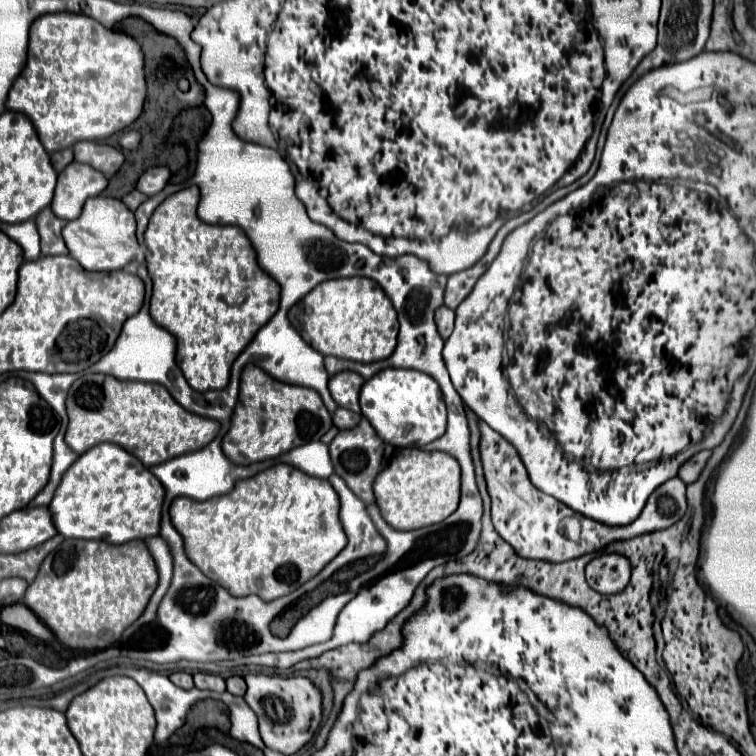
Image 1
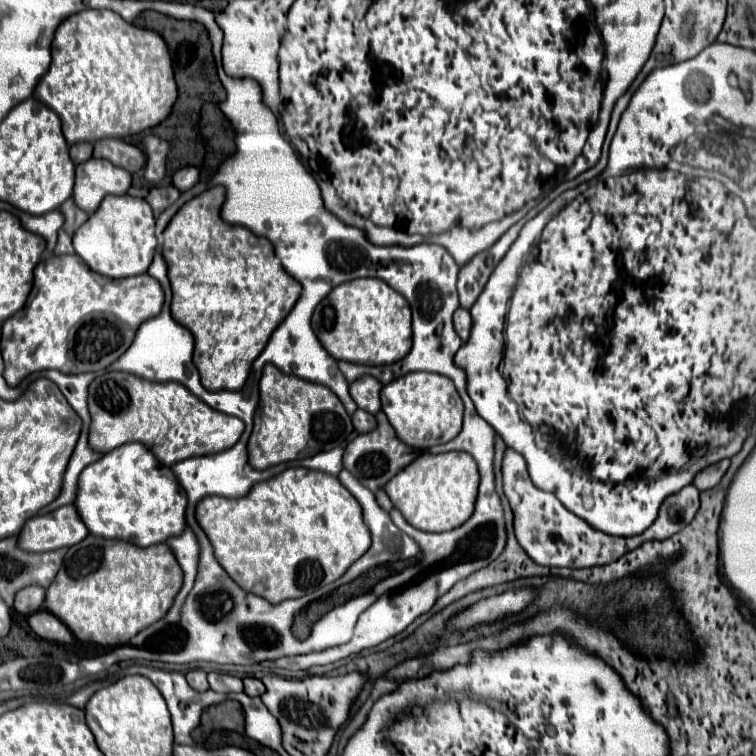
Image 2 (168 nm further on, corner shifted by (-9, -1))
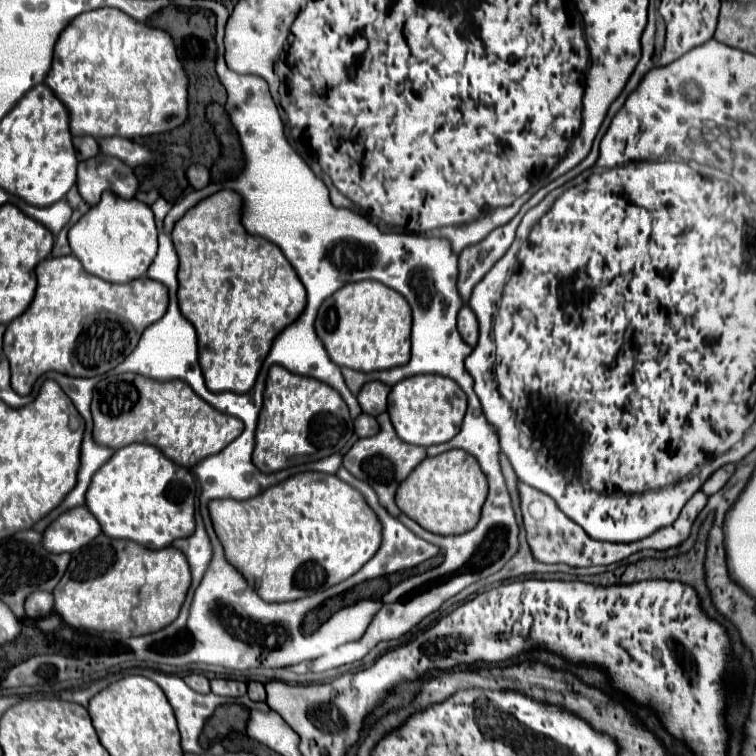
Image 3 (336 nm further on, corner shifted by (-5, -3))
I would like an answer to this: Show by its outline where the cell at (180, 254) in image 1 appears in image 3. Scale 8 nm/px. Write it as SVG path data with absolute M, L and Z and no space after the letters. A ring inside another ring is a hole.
M221 189L191 207L173 227L173 245L179 255L177 303L187 321L197 331L199 365L209 391L247 393L275 335L293 323L305 307L305 287L281 249L259 235L249 235L241 225L241 197L231 189Z

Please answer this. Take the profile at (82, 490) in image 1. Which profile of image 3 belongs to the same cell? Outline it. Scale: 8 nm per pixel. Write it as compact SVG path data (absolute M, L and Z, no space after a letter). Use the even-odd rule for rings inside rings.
M131 443L117 449L93 475L85 507L93 511L105 535L131 539L147 549L163 549L195 531L195 495L195 479L185 467L169 461L149 443Z

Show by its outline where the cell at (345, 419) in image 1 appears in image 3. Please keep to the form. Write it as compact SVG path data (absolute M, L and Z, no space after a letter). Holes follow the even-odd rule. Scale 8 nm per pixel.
M361 413L361 415L355 419L355 433L357 433L359 437L369 437L369 435L375 435L377 431L379 431L379 425L377 425L377 421L375 421L371 415Z

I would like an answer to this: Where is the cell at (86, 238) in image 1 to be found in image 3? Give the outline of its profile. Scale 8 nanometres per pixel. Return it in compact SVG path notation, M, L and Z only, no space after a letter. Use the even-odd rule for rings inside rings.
M105 191L101 201L69 229L69 245L87 273L109 283L129 283L145 275L157 255L157 227L149 205L137 199L121 199Z

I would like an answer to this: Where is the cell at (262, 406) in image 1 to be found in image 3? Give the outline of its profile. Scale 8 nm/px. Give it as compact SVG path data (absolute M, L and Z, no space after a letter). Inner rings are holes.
M279 365L269 369L253 449L253 465L263 469L261 473L275 473L277 469L285 469L291 457L305 455L311 459L323 459L327 455L339 453L351 437L353 419L345 401L333 387L313 377L289 373Z

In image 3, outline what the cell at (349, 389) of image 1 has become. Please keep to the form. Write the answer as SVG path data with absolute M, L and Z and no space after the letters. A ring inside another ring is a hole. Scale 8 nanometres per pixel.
M369 381L361 387L361 391L357 393L357 401L363 409L363 413L377 417L379 413L383 413L387 409L387 395L389 395L391 387L381 383L381 381Z

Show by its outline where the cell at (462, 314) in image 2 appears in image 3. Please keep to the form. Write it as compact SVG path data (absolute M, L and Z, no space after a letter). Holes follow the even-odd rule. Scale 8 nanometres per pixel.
M463 305L459 311L457 329L459 329L459 335L463 337L463 341L467 345L475 347L475 343L477 343L477 319L475 319L475 313L471 311L469 305Z

